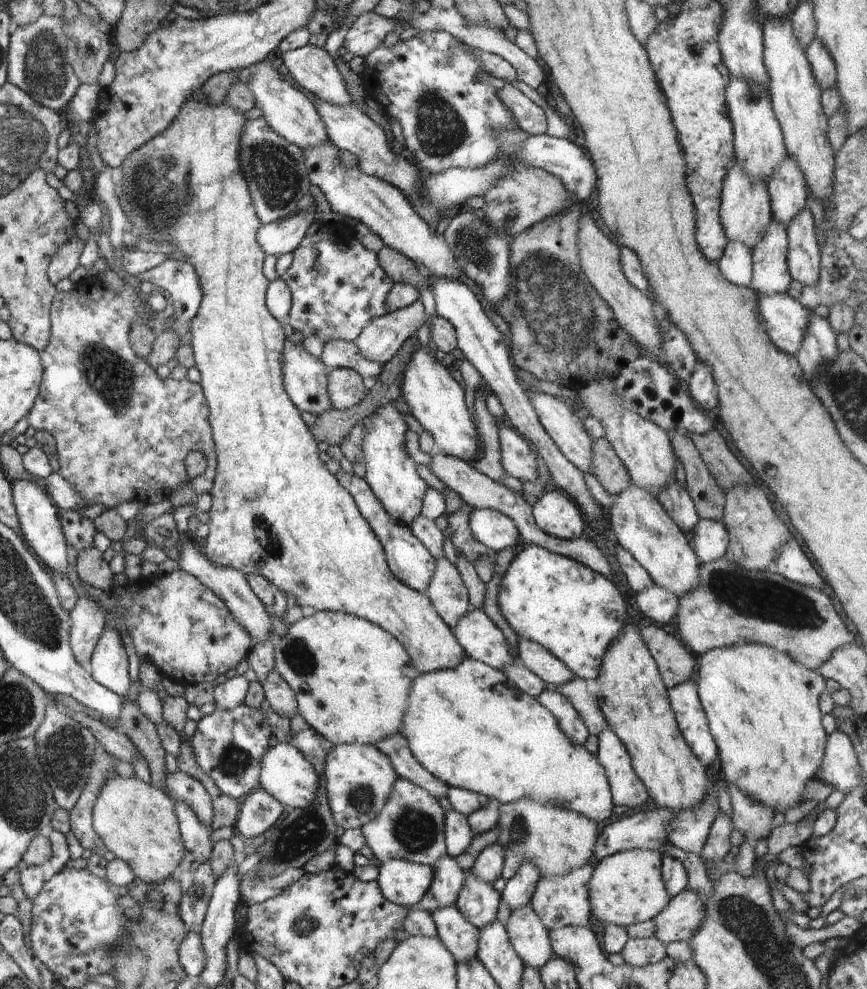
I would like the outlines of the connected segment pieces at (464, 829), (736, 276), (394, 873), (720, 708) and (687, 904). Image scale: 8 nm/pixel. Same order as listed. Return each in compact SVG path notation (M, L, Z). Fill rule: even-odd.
M455 810L444 813L445 845L447 854L457 858L469 848L474 836L468 819Z
M729 240L723 255L717 261L722 276L736 286L751 287L752 255L753 253L746 244Z
M402 859L388 860L378 868L377 882L384 898L408 908L416 906L424 898L434 876L430 865Z
M737 644L726 648L715 648L708 650L700 658L700 668L698 668L698 678L696 678L697 693L700 702L706 713L707 723L718 748L718 756L723 770L724 778L727 784L734 784L740 792L744 792L746 796L750 796L752 800L768 806L770 810L785 813L789 808L798 806L802 802L802 792L804 792L806 783L817 776L818 768L822 764L824 758L827 734L824 730L821 718L823 716L818 706L818 699L823 691L826 691L825 678L816 670L804 668L800 662L792 660L790 656L776 652L774 648L764 646L764 644Z
M688 888L673 896L670 904L653 918L656 938L662 944L688 942L704 922L704 901Z

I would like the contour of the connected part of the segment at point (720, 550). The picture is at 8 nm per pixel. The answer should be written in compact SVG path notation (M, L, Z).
M699 519L689 539L699 562L709 563L724 556L729 534L722 521Z

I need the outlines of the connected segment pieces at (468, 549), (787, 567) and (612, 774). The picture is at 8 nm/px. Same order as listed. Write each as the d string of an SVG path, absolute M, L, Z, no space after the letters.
M466 502L460 506L460 510L448 514L448 525L443 530L444 536L451 540L457 556L464 556L470 564L474 564L480 556L486 556L494 564L494 554L497 552L486 548L472 536L470 514L472 514L472 508Z
M796 539L784 544L784 548L780 550L778 558L768 567L768 571L782 575L790 582L795 582L808 588L816 588L816 590L831 594L830 586L818 574L812 562L800 549Z
M610 728L598 734L597 759L606 771L612 800L616 806L627 806L628 813L646 809L650 794L634 772L630 755Z

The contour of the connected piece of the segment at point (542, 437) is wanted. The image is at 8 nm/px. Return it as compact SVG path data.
M430 278L430 280L430 289L436 303L436 314L452 324L456 333L457 348L462 351L462 357L467 358L470 364L478 370L483 378L483 386L499 398L512 427L536 448L536 452L542 456L548 466L550 476L556 482L557 488L563 490L578 505L586 524L589 523L599 529L601 533L609 529L603 523L604 516L599 507L600 504L590 494L590 490L584 482L583 473L558 450L554 440L544 430L534 407L530 404L528 392L522 389L516 379L516 369L514 370L511 352L506 346L502 332L496 328L496 324L482 310L474 292L458 280L446 280L446 278Z

